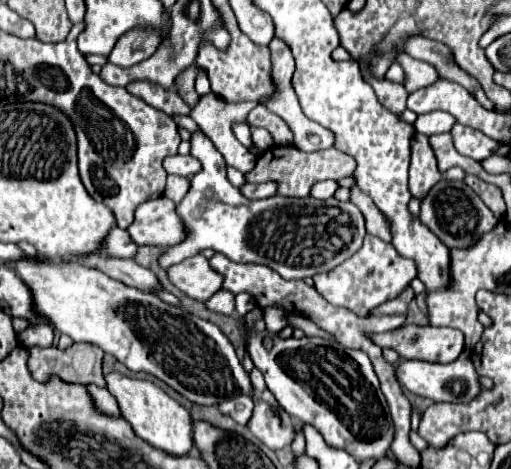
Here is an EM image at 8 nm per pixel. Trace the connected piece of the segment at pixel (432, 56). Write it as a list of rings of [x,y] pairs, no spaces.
[[[410,37],[406,39],[406,53],[414,59],[430,63],[438,71],[440,79],[448,79],[466,87],[484,108],[494,109],[494,104],[484,95],[478,81],[459,68],[453,60],[452,52],[444,43],[428,41],[424,37]]]

